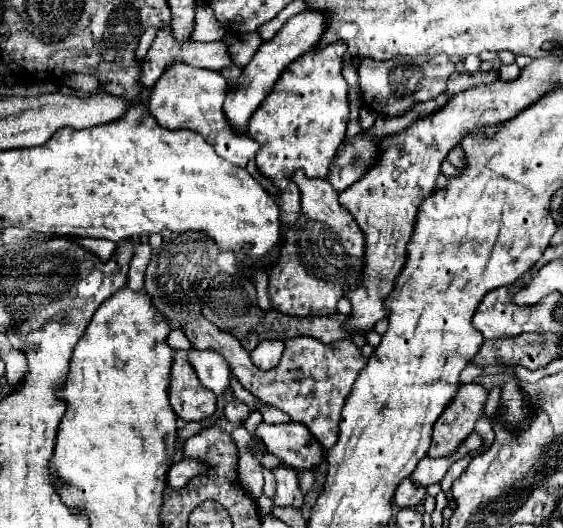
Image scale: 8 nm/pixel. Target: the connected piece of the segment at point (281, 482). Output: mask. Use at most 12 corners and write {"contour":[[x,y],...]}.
{"contour":[[280,464],[272,470],[276,492],[272,502],[300,508],[300,472]]}

